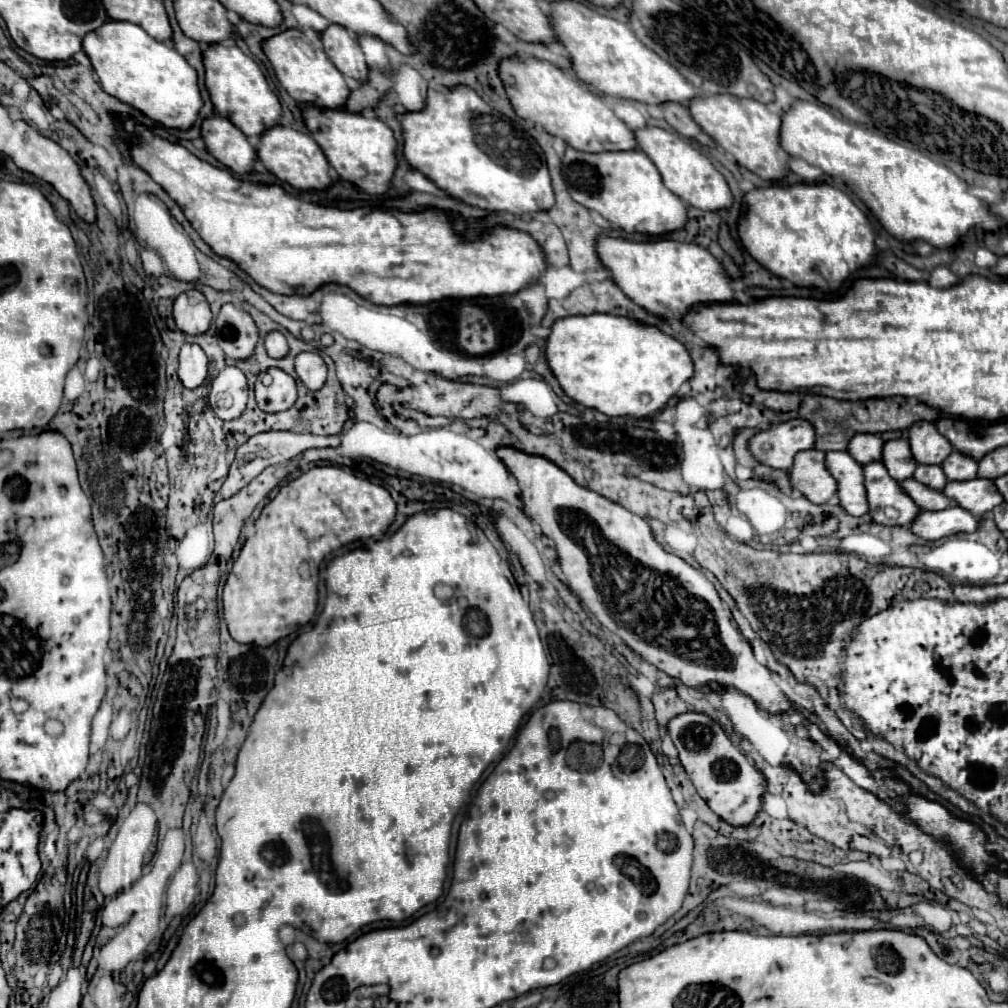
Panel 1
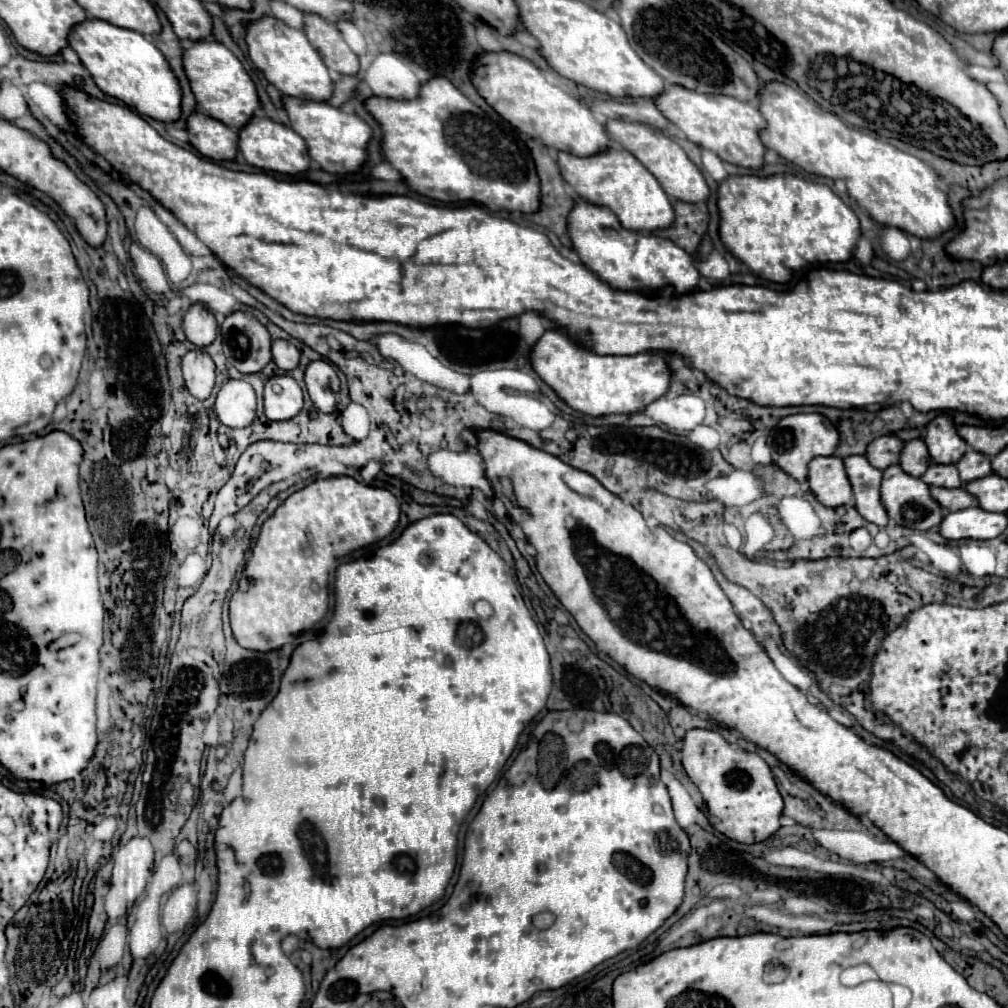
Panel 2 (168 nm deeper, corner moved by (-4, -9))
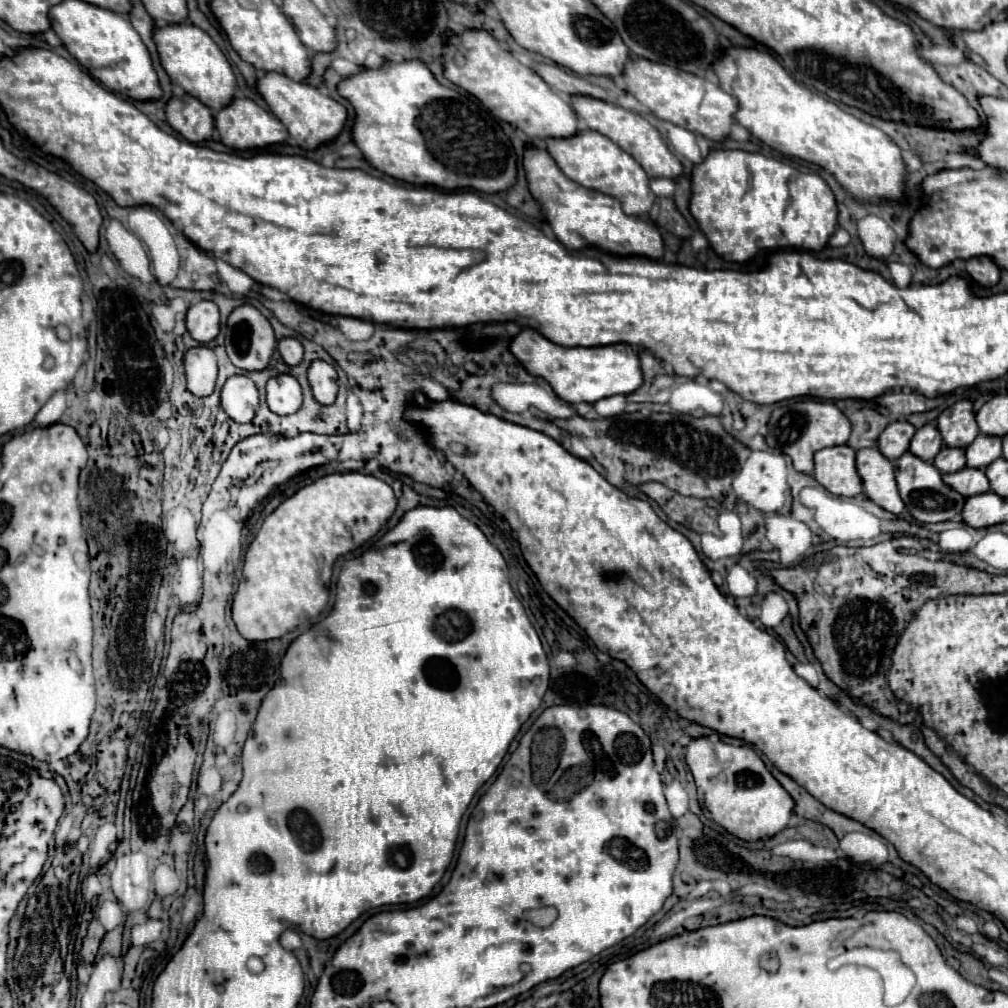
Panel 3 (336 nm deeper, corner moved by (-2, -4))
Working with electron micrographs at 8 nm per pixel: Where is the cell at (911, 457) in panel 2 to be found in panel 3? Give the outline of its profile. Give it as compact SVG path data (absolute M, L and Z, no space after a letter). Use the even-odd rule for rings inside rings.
M933 423L923 425L921 429L917 429L909 451L925 461L931 461L943 447L943 437L939 433L939 429Z

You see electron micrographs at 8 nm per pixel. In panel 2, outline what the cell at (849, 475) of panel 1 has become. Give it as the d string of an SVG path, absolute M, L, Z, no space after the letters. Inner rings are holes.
M849 456L843 462L845 462L847 478L853 488L857 512L865 520L885 528L889 524L889 518L887 518L887 512L885 512L881 498L879 498L881 470L873 468L865 456Z

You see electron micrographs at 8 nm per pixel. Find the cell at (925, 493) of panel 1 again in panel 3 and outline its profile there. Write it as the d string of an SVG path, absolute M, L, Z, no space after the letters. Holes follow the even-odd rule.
M963 467L955 473L947 473L943 475L943 481L953 487L955 491L959 491L965 497L977 495L977 493L987 493L989 491L989 481L985 475L985 469L971 469L971 467Z

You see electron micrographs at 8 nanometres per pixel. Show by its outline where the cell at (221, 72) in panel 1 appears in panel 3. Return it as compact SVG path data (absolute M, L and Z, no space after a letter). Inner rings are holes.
M187 23L155 27L155 45L161 67L167 71L171 83L177 83L185 93L197 97L211 111L219 111L231 103L237 89L233 69L215 41L203 29Z

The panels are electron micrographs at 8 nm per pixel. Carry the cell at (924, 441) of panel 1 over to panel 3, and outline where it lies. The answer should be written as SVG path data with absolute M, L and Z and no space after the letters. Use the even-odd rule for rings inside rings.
M961 399L955 405L947 407L939 415L937 427L939 427L947 447L969 447L973 443L973 439L979 435L973 401Z

